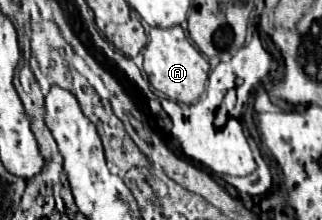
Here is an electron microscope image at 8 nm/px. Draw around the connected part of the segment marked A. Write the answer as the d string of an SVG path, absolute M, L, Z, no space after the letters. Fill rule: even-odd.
M153 27L149 31L149 43L143 49L143 69L149 77L149 83L163 93L165 97L179 103L195 103L205 91L209 79L209 61L207 57L187 39L183 27Z

